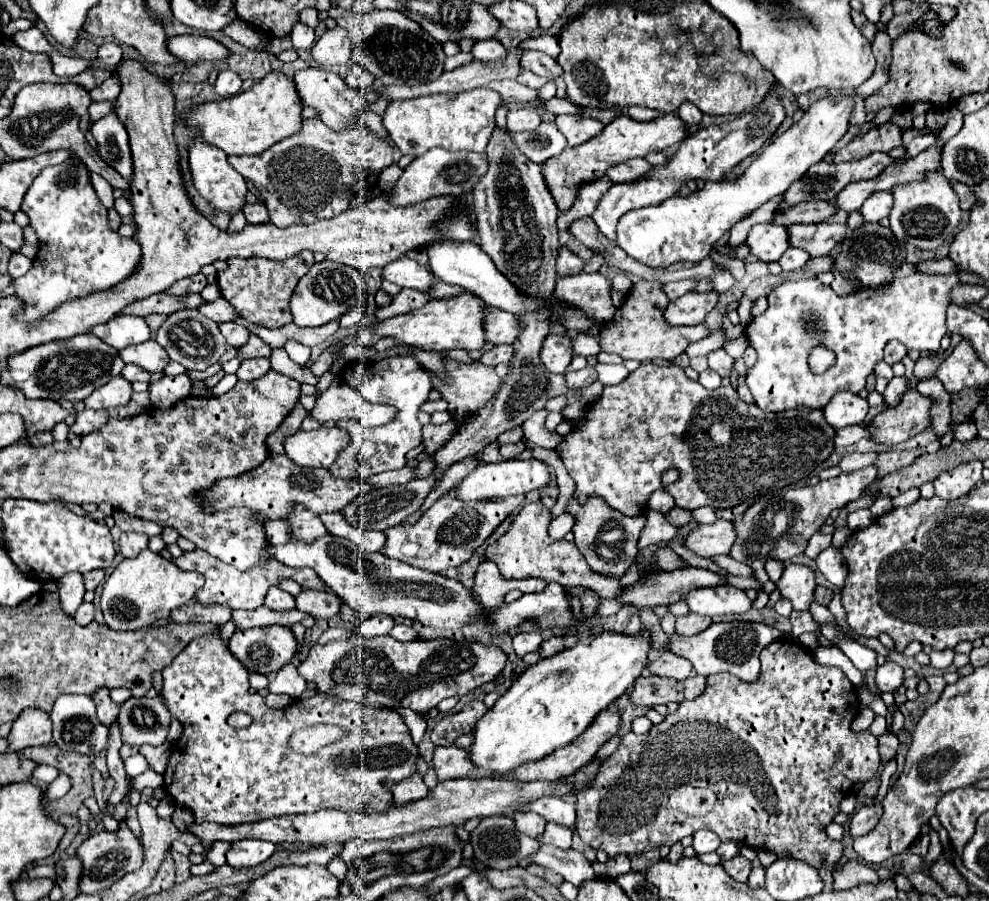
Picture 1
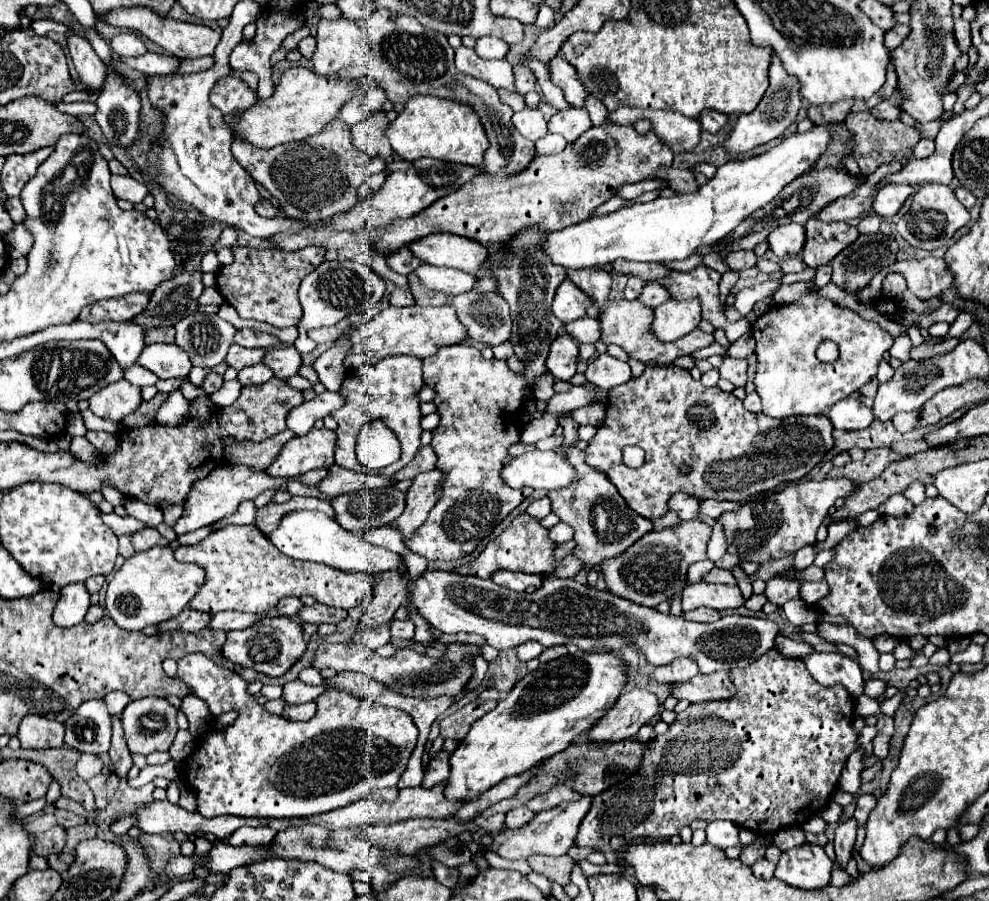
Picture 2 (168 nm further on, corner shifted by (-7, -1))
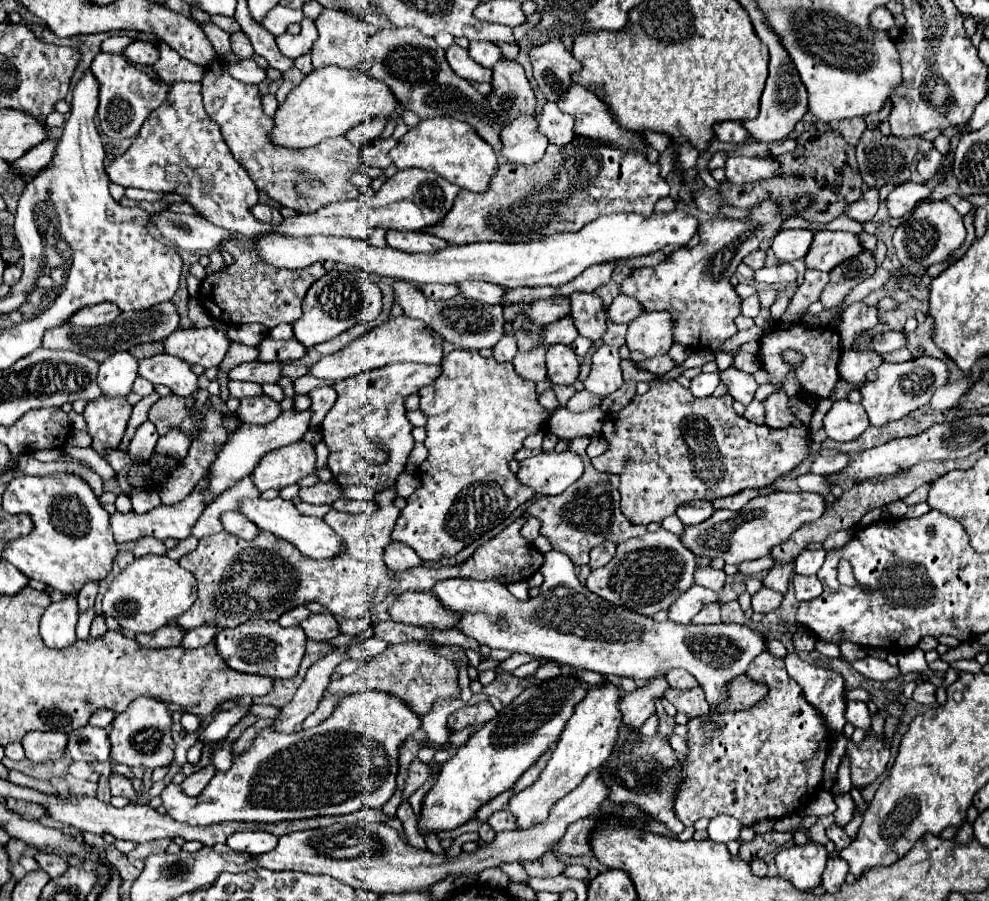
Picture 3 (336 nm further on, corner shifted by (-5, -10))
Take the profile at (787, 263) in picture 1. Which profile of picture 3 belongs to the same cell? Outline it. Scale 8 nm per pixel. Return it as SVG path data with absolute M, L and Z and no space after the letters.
M783 262L783 264L775 264L771 268L759 268L755 270L755 282L763 282L763 284L789 284L797 280L797 272L791 264Z

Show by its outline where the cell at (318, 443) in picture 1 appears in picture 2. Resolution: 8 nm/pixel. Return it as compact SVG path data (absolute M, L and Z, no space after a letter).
M311 429L303 437L293 437L285 443L279 459L267 467L273 477L297 477L319 467L333 465L337 435L329 429Z

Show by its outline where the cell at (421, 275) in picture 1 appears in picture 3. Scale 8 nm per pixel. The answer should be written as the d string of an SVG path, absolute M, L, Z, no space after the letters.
M465 282L465 284L459 284L459 288L461 288L463 296L481 300L485 304L501 304L503 296L507 292L505 286L489 284L489 282Z

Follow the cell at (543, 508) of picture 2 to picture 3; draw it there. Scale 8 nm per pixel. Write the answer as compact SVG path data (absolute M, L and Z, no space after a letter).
M527 518L527 522L525 522L523 528L521 528L521 536L523 536L527 542L533 542L533 540L539 536L539 524L537 524L537 520Z

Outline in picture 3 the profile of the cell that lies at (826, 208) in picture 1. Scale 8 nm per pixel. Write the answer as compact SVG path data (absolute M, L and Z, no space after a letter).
M869 188L857 202L853 202L845 210L845 214L857 222L869 222L877 214L877 206L879 206L879 192L875 188Z

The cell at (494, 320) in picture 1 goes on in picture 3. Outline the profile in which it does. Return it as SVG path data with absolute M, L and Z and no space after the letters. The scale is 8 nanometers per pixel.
M397 280L393 284L393 290L395 290L395 302L401 304L405 316L409 316L413 320L421 320L427 328L437 332L443 340L455 344L455 348L471 350L471 352L483 350L483 348L493 348L505 332L503 308L497 308L491 304L481 304L479 300L469 300L461 294L451 300L431 300L415 284L409 284L403 280Z

